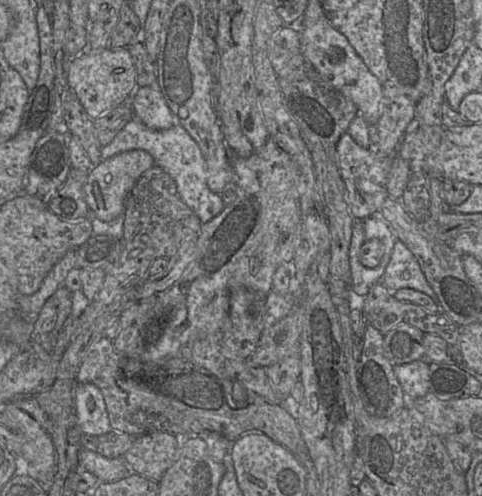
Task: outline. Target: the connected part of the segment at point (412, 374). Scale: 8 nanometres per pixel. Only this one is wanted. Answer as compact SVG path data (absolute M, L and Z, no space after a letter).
M426 358L410 363L393 365L393 371L408 400L429 392L429 362Z

